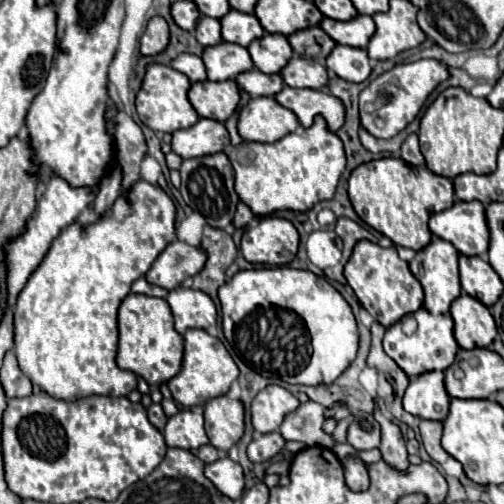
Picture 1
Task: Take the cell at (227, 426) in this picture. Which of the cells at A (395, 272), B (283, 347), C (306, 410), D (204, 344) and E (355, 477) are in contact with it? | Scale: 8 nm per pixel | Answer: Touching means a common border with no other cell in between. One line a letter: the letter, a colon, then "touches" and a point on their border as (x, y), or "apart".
A: apart
B: apart
C: apart
D: touches (214, 397)
E: apart

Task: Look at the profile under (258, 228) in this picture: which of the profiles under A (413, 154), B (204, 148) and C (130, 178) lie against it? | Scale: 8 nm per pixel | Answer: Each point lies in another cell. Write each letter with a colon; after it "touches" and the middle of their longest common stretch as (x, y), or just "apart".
A: apart
B: apart
C: apart

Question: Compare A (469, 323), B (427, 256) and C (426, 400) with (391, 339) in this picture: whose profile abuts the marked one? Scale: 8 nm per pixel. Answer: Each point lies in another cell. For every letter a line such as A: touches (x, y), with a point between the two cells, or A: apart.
A: touches (453, 330)
B: touches (434, 313)
C: touches (426, 371)

